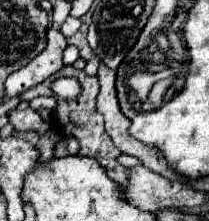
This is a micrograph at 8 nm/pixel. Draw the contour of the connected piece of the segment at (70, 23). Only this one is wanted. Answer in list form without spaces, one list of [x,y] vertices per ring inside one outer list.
[[[68,16],[68,18],[64,20],[60,32],[62,32],[64,36],[74,36],[74,34],[80,30],[80,26],[82,26],[82,20],[80,20],[80,18],[72,18],[72,16]]]

